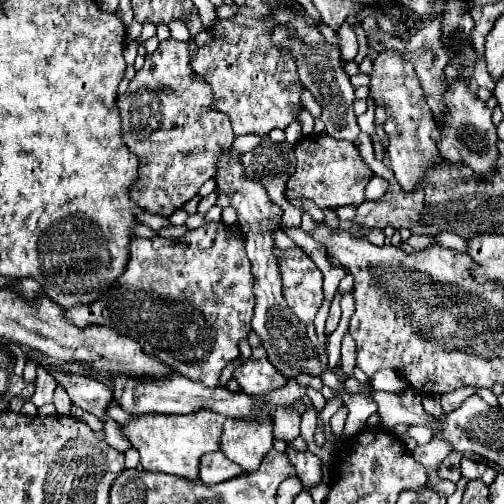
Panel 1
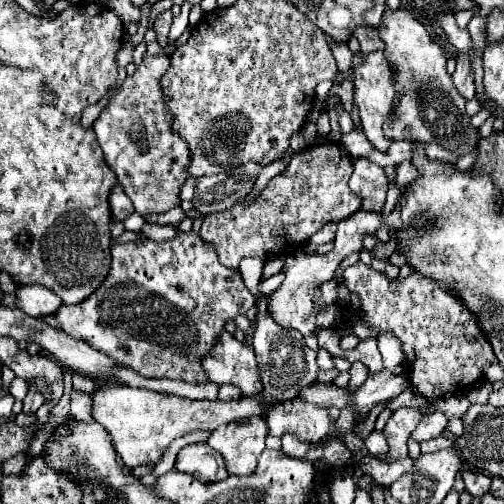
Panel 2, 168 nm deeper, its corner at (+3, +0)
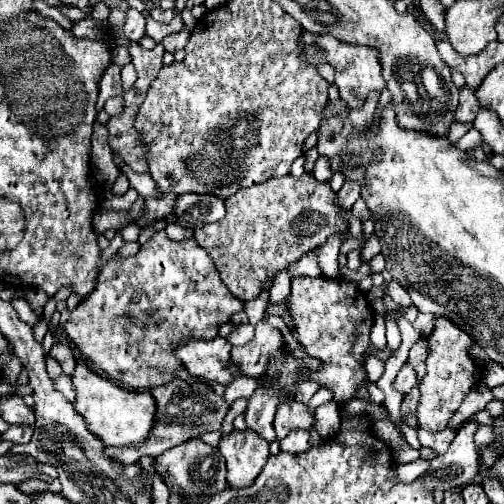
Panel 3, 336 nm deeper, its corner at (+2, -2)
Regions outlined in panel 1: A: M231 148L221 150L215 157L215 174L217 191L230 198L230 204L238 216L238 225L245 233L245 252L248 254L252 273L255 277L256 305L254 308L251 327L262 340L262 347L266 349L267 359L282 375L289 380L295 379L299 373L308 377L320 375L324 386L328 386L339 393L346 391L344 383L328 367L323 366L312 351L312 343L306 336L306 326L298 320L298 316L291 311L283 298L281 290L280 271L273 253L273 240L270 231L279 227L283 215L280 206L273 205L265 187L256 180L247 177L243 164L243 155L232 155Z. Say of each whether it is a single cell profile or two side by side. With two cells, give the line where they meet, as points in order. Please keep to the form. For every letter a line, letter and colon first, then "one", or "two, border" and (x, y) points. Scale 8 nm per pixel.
A: one

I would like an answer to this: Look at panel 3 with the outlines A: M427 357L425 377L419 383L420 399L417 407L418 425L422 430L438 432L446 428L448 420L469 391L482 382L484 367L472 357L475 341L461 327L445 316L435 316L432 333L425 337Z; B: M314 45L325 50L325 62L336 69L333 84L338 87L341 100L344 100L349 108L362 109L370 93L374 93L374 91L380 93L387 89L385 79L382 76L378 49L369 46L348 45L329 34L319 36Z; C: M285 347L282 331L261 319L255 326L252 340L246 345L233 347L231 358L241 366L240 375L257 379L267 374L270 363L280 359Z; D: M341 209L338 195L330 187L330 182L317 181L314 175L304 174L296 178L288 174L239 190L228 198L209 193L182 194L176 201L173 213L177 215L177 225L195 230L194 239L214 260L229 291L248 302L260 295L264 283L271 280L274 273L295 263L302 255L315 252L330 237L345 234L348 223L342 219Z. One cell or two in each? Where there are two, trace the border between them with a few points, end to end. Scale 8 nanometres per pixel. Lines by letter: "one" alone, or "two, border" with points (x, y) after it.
A: one
B: one
C: one
D: two, border (226, 198), (225, 214), (223, 217), (194, 229)

